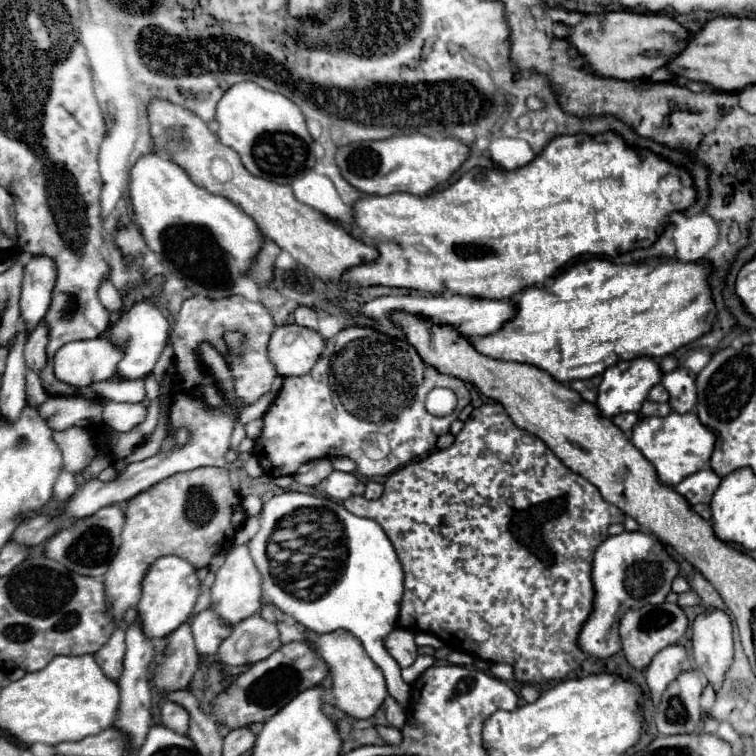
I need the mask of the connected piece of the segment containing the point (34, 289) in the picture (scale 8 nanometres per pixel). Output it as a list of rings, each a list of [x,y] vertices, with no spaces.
[[[34,255],[26,267],[24,267],[24,283],[22,283],[22,299],[20,299],[20,311],[26,325],[30,325],[28,331],[38,325],[38,321],[44,319],[52,289],[56,283],[56,265],[46,255]]]

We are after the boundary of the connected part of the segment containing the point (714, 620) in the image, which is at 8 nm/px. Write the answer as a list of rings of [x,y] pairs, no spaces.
[[[708,609],[692,623],[692,655],[698,669],[706,675],[714,689],[720,689],[722,679],[732,665],[734,641],[732,623],[726,611]]]

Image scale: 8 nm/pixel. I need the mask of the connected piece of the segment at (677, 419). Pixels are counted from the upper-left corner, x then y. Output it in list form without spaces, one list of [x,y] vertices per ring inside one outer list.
[[[670,411],[670,415],[666,417],[644,417],[638,421],[638,425],[634,427],[634,433],[632,433],[632,443],[636,449],[640,449],[640,453],[656,467],[656,473],[660,477],[660,481],[664,485],[678,485],[680,481],[684,481],[686,477],[698,473],[700,469],[706,469],[708,463],[710,463],[710,457],[714,453],[714,433],[710,433],[700,421],[698,421],[698,415],[696,413],[676,413],[676,411]]]

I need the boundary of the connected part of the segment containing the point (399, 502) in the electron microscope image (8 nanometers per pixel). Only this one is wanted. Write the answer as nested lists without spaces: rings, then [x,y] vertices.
[[[486,403],[486,405],[478,407],[478,409],[474,409],[474,411],[470,413],[470,417],[466,419],[462,431],[456,435],[456,441],[454,441],[448,449],[432,451],[432,453],[426,455],[424,459],[416,459],[416,461],[408,463],[406,467],[400,467],[398,471],[390,473],[390,475],[386,477],[386,481],[384,481],[384,493],[382,493],[380,499],[368,501],[368,499],[364,499],[364,497],[350,497],[350,499],[344,501],[344,507],[346,507],[348,511],[352,511],[354,515],[358,515],[358,517],[374,519],[374,521],[384,529],[384,533],[388,535],[388,539],[392,541],[392,545],[394,545],[394,549],[396,549],[396,555],[398,555],[398,559],[400,559],[400,563],[402,563],[402,569],[404,569],[404,597],[402,597],[400,619],[398,619],[400,627],[404,627],[404,629],[408,629],[408,631],[412,631],[412,633],[432,633],[432,635],[436,635],[436,637],[444,643],[444,647],[448,647],[448,649],[452,649],[452,651],[474,653],[476,657],[480,657],[480,659],[484,659],[484,661],[490,661],[490,663],[508,663],[508,665],[514,667],[514,679],[516,679],[518,683],[528,683],[528,685],[540,685],[540,683],[548,683],[548,681],[562,681],[562,679],[566,679],[568,673],[572,673],[574,669],[578,669],[578,667],[586,661],[586,653],[584,653],[584,651],[580,649],[580,645],[578,645],[578,635],[580,635],[584,623],[588,621],[588,617],[590,617],[590,613],[592,613],[592,609],[594,609],[594,583],[592,583],[592,559],[594,559],[594,551],[596,551],[596,547],[608,537],[608,525],[610,525],[610,523],[616,523],[616,521],[622,521],[622,519],[624,519],[624,513],[622,513],[620,509],[616,509],[614,505],[610,505],[608,501],[604,501],[602,495],[600,495],[600,491],[598,491],[590,481],[586,481],[582,475],[570,471],[570,469],[552,453],[552,449],[550,449],[542,439],[538,439],[538,437],[532,435],[532,433],[526,433],[524,429],[518,429],[518,427],[512,423],[512,419],[508,417],[508,413],[504,411],[504,407],[502,407],[500,403]]]

